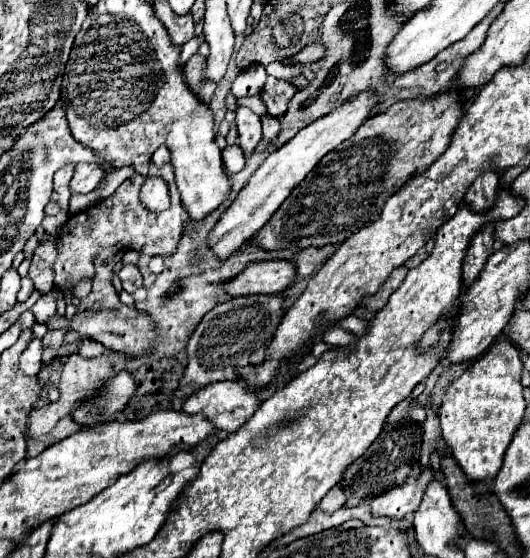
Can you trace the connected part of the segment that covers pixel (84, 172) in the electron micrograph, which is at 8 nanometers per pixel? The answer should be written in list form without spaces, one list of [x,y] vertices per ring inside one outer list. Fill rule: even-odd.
[[[80,162],[76,164],[76,172],[72,176],[72,182],[70,182],[70,190],[72,192],[92,192],[100,180],[104,176],[104,166],[102,164],[96,164],[96,162]]]

